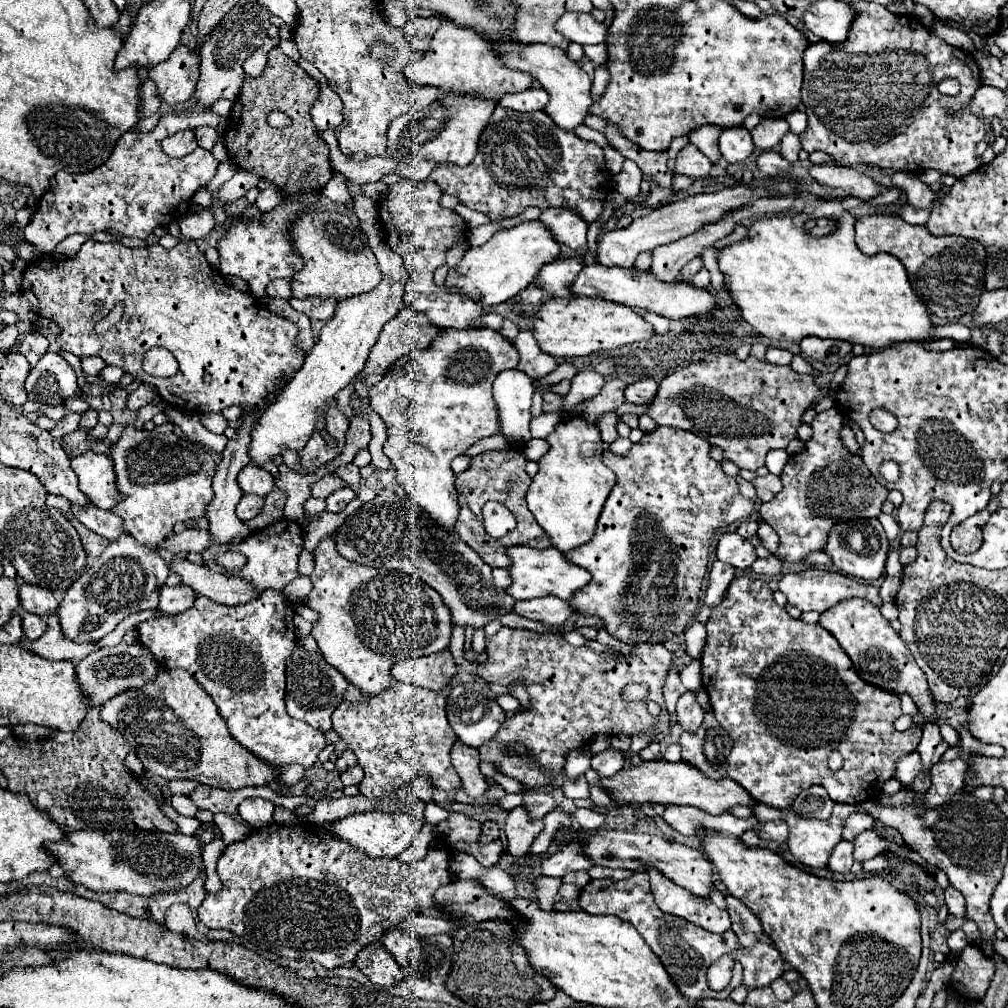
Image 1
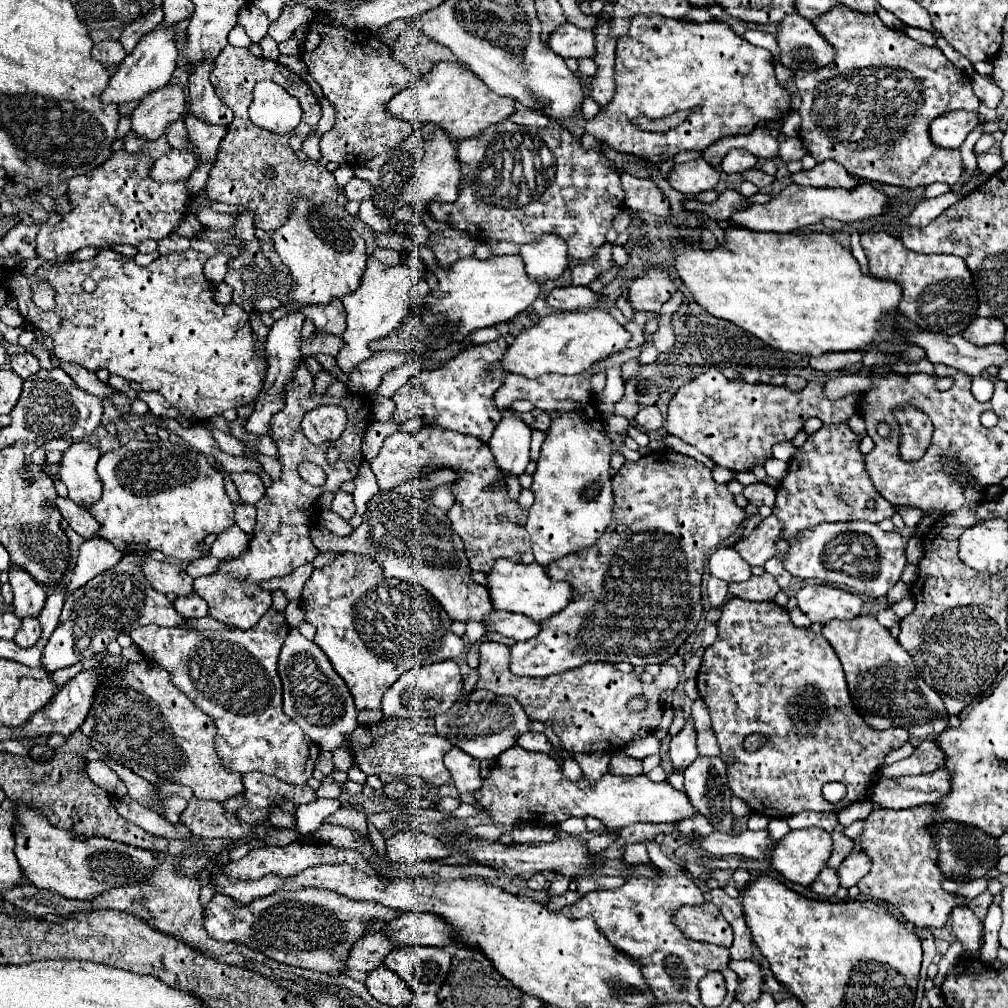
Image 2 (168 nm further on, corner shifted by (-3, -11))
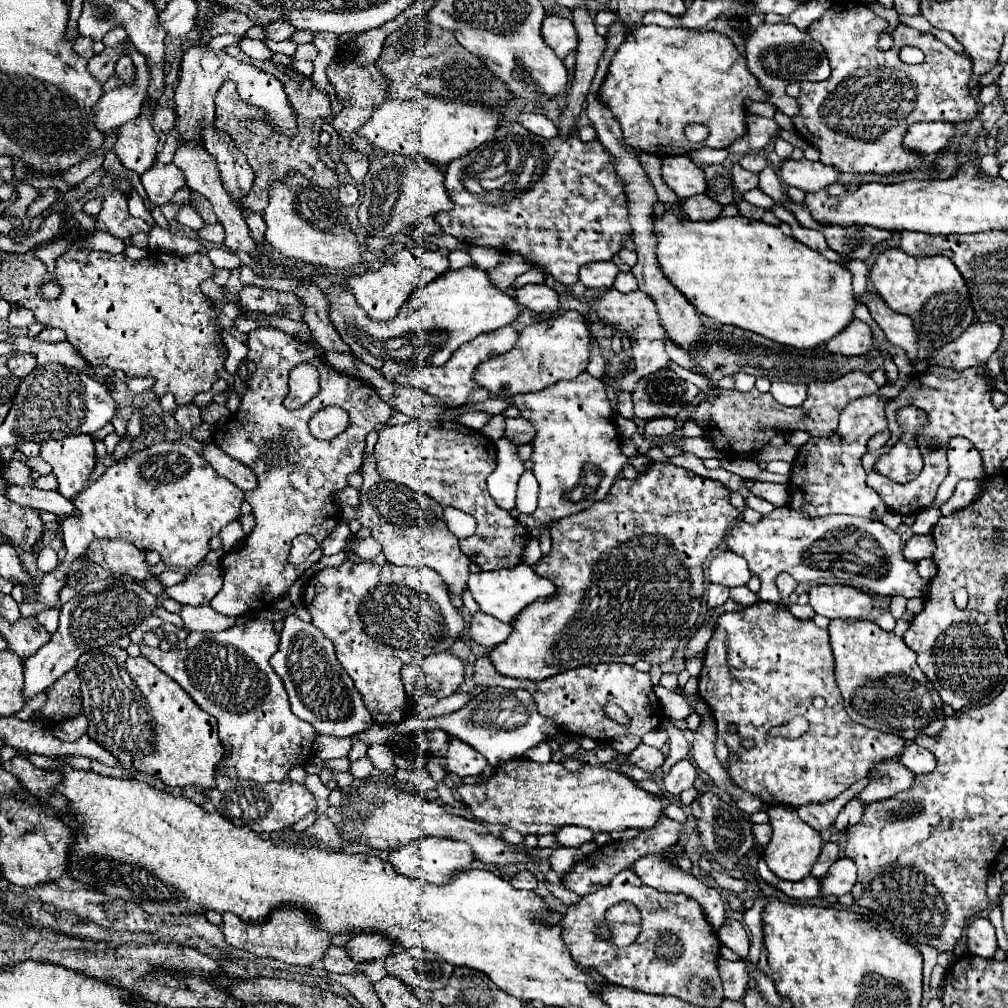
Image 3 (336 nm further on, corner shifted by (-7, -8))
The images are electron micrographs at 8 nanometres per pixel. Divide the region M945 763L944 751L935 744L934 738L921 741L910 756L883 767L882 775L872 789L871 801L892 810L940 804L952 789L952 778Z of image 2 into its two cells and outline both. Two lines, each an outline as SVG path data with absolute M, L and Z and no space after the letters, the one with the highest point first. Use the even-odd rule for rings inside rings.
M929 738L921 741L907 758L884 766L881 777L897 779L918 776L935 772L938 768L945 767L945 763L944 751L935 744L934 738Z
M945 767L935 772L897 779L880 777L872 789L871 801L881 808L902 810L925 804L936 805L948 796L952 778Z

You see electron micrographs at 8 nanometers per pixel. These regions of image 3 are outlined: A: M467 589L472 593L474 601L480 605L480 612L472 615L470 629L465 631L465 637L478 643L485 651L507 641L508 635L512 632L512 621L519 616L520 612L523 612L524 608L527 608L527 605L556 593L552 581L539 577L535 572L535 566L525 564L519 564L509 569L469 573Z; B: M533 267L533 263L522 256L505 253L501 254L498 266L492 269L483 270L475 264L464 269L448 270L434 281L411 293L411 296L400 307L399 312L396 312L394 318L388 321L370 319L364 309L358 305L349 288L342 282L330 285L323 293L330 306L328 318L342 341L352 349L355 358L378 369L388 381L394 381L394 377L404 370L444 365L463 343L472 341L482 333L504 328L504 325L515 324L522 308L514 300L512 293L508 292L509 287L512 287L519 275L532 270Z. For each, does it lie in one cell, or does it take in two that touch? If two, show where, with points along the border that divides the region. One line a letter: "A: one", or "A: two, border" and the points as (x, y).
A: two, border (480, 612), (495, 616), (499, 620), (510, 624)
B: two, border (485, 270), (487, 277), (507, 292)

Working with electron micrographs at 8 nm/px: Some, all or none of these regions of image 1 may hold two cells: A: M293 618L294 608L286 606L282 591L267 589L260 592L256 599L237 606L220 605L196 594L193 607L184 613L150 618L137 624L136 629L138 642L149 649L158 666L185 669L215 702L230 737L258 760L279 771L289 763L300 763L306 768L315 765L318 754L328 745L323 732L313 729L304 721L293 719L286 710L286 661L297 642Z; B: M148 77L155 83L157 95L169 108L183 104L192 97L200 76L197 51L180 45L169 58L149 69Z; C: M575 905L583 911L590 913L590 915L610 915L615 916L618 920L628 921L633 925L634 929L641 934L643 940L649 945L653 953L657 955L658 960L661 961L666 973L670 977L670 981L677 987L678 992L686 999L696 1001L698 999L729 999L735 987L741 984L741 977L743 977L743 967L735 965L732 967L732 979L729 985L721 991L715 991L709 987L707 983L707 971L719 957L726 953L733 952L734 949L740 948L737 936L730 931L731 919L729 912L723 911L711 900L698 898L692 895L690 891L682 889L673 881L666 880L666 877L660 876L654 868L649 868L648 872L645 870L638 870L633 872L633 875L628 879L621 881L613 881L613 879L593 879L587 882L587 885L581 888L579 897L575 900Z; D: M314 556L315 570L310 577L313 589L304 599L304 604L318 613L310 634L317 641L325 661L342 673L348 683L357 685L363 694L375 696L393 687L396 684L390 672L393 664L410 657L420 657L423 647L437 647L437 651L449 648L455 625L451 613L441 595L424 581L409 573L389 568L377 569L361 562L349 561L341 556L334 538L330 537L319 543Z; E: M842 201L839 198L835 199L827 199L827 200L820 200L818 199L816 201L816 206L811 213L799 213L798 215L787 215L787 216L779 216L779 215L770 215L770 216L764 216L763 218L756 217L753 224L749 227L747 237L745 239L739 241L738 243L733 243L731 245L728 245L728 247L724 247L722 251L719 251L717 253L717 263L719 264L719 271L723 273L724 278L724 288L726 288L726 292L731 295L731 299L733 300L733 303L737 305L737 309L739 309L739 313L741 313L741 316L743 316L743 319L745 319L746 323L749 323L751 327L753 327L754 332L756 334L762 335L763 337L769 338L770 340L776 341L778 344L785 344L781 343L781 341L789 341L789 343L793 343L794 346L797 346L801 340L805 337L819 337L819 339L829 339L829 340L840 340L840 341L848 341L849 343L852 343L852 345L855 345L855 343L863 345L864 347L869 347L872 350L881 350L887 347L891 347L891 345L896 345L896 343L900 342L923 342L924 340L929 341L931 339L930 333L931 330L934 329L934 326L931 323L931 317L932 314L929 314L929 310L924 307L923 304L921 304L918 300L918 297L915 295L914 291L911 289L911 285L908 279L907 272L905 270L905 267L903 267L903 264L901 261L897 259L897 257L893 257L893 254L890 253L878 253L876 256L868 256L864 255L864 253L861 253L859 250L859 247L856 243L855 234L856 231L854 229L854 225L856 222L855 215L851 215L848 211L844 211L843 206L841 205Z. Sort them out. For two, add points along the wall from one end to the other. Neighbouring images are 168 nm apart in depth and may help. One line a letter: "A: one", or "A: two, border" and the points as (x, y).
A: one
B: one
C: two, border (648, 872), (650, 892), (655, 904), (663, 912), (679, 916), (714, 933), (729, 930)
D: one
E: one

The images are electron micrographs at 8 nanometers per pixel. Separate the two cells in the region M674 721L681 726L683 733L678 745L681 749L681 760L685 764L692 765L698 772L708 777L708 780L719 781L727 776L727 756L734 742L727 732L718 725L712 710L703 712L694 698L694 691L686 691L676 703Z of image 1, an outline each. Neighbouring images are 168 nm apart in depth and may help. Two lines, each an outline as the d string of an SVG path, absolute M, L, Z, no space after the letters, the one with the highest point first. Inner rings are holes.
M686 691L677 700L674 721L686 733L695 733L697 729L700 729L704 721L704 712L694 698L694 691Z
M708 710L697 732L683 732L680 736L680 761L698 769L708 780L719 781L728 777L727 756L733 744L731 737L718 725L712 710Z

